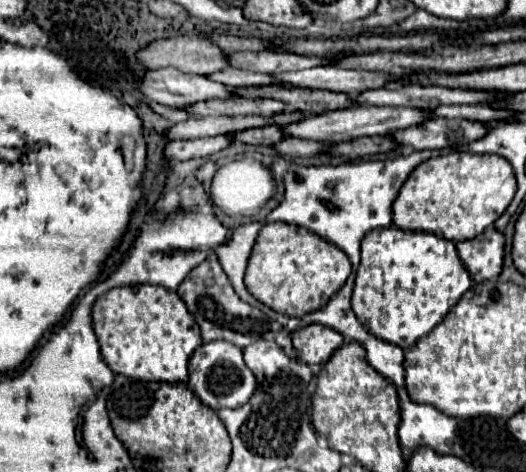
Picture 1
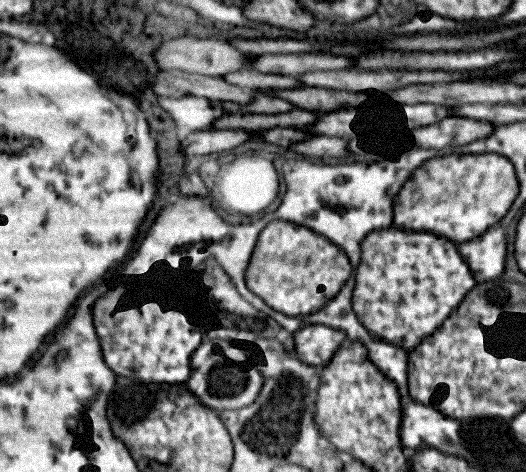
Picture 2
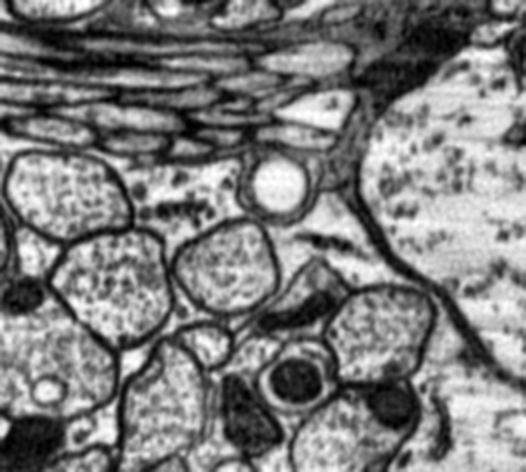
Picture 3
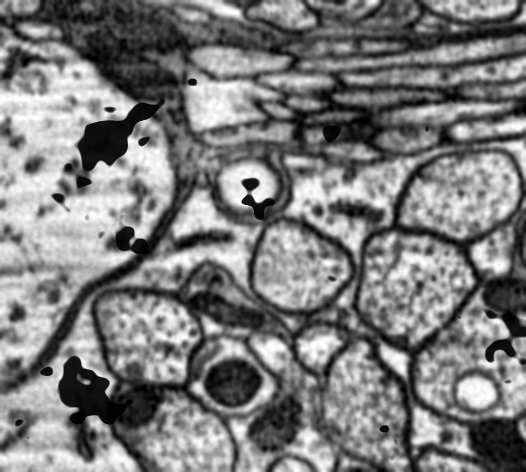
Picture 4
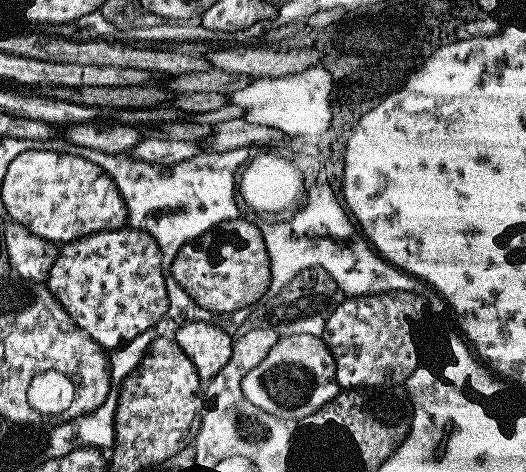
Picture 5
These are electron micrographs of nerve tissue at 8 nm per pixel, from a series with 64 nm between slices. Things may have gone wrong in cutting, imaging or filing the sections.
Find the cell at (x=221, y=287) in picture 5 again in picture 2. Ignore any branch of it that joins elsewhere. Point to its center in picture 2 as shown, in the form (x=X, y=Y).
(x=296, y=271)

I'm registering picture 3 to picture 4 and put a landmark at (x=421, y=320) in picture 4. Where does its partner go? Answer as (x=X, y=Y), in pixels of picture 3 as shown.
(x=104, y=320)

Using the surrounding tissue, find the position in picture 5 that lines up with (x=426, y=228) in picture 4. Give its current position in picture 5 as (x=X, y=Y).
(x=99, y=228)

